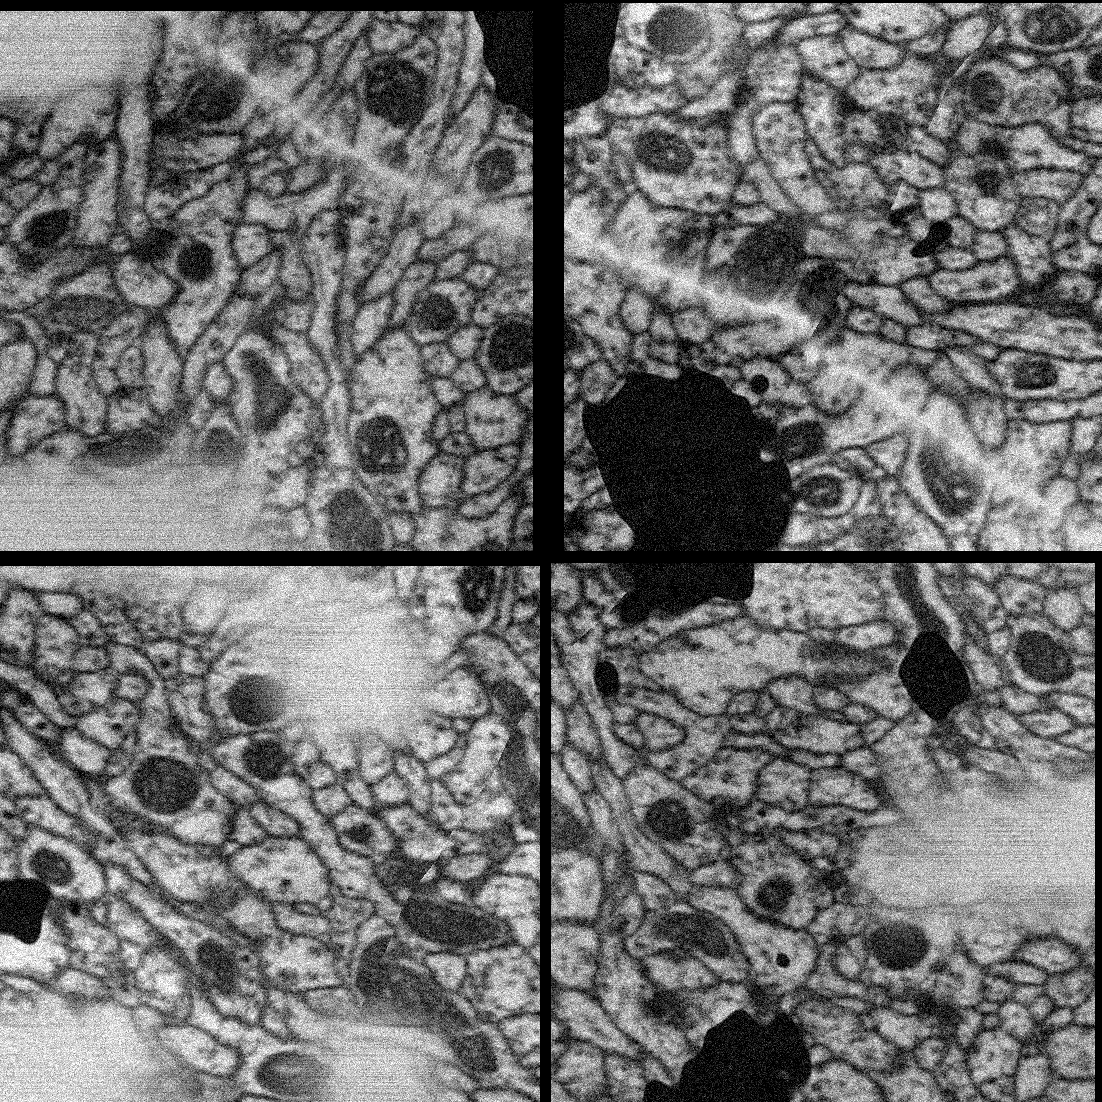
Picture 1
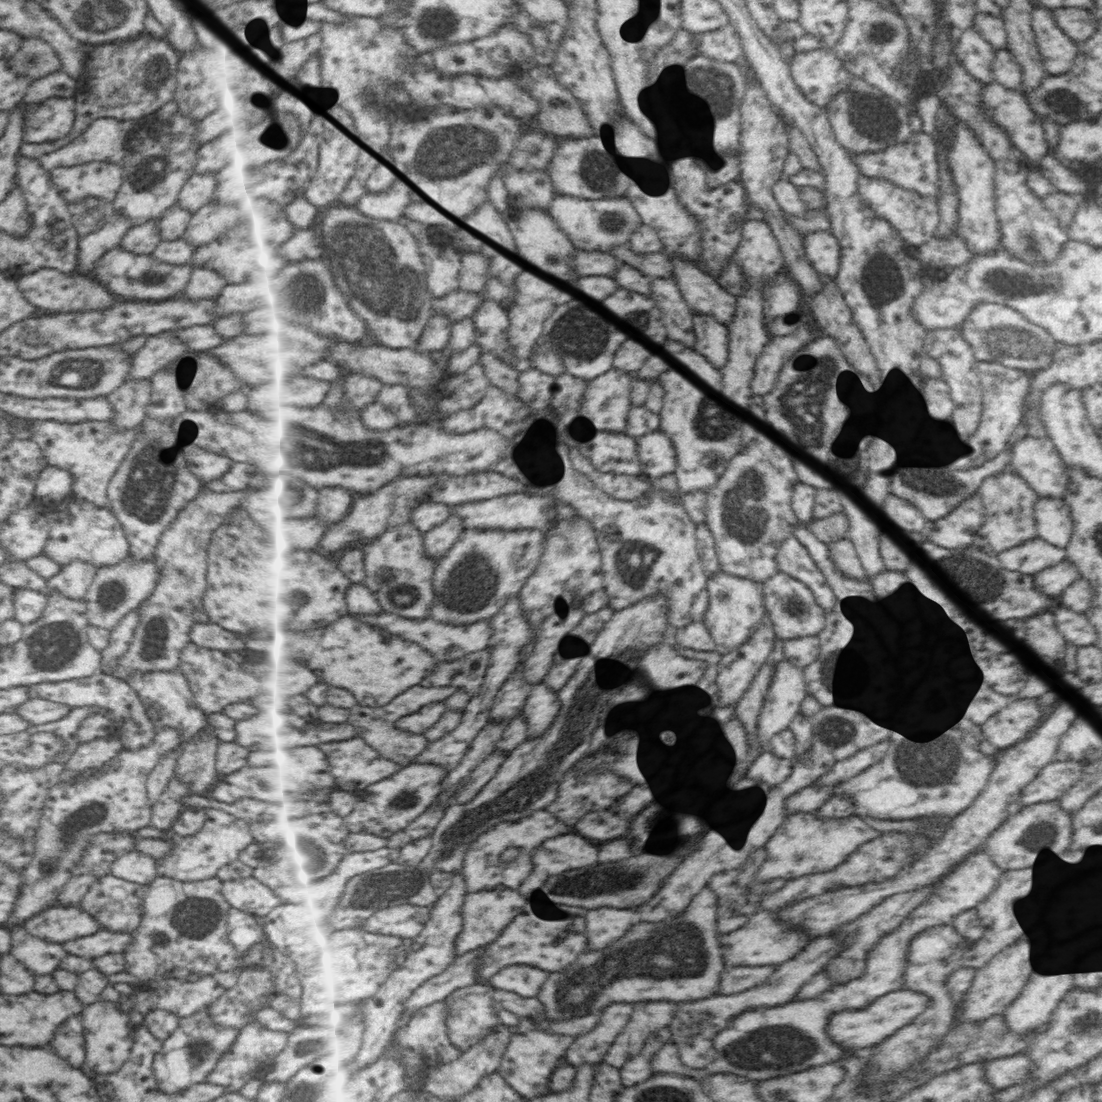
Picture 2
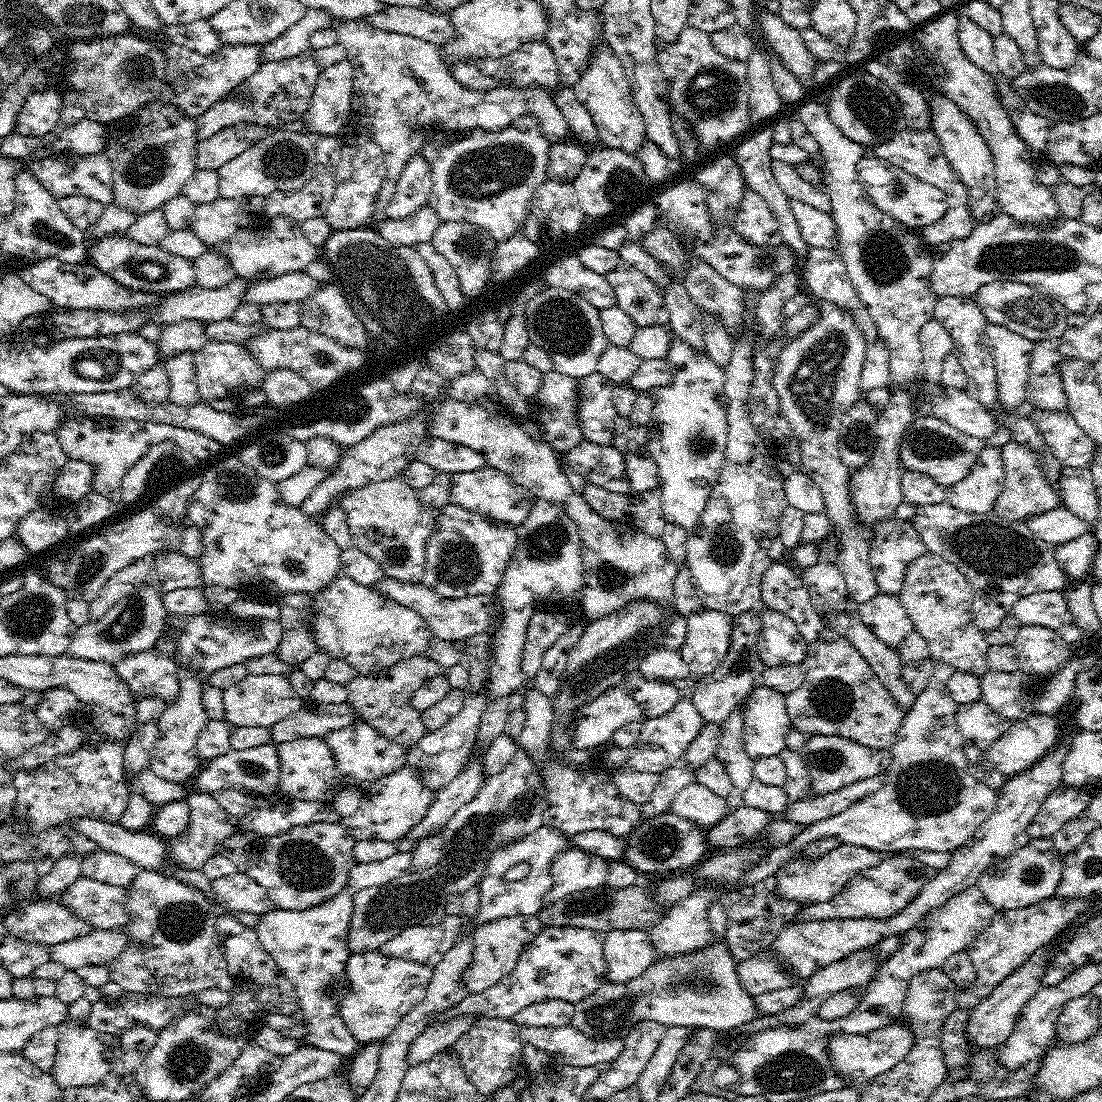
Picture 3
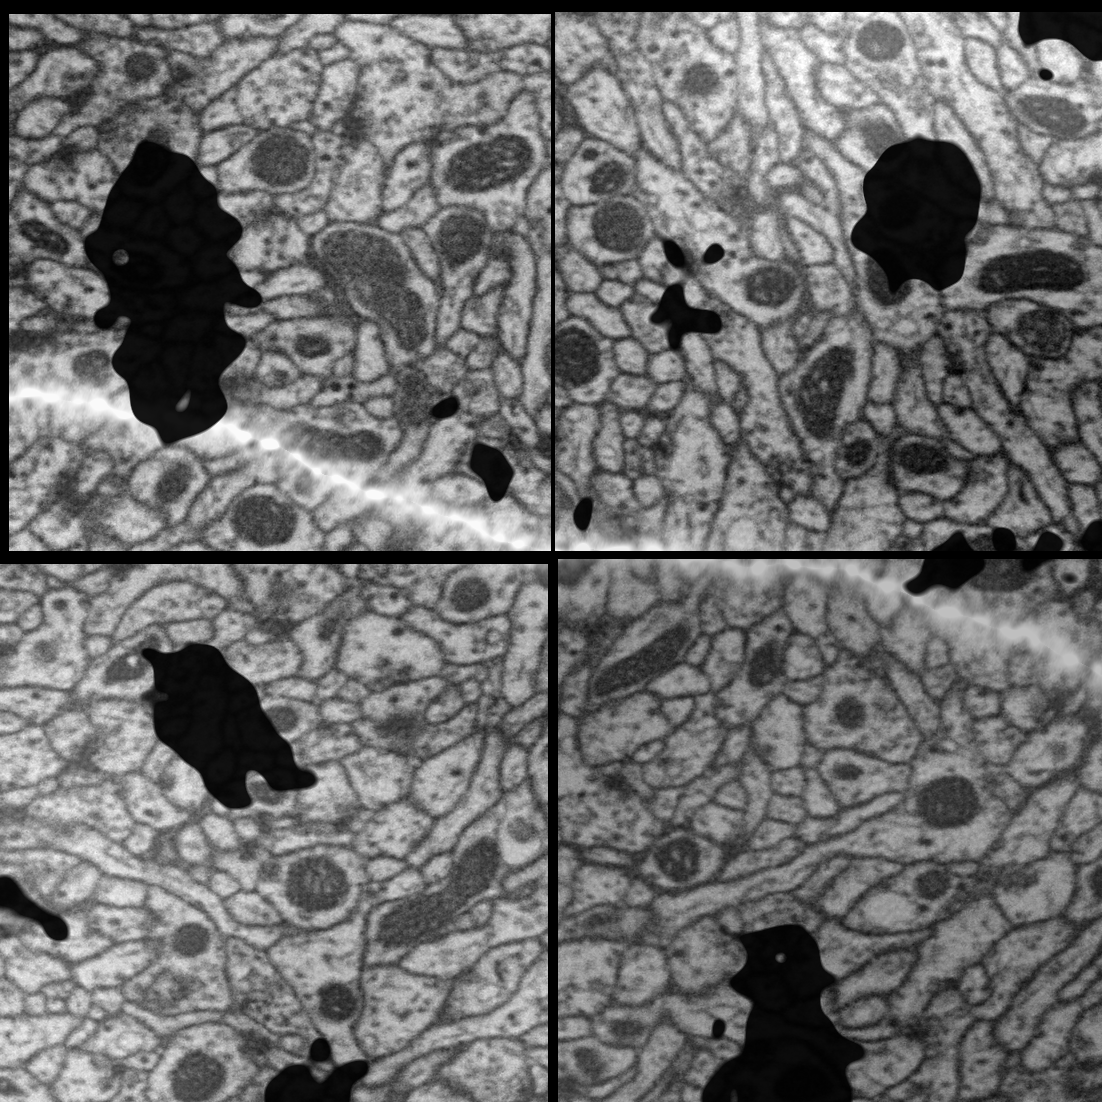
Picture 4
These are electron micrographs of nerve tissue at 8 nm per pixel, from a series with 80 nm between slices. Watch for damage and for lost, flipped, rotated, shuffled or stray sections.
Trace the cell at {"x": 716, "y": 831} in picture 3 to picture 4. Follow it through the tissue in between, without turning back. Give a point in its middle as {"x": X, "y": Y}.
{"x": 769, "y": 835}

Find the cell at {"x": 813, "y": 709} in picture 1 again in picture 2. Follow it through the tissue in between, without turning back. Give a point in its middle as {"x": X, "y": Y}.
{"x": 292, "y": 680}

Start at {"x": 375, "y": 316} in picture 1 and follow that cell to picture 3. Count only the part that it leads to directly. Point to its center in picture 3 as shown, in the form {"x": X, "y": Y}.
{"x": 719, "y": 345}

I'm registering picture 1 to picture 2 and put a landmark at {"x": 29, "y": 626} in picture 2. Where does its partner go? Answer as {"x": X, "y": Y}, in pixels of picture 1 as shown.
{"x": 1062, "y": 635}

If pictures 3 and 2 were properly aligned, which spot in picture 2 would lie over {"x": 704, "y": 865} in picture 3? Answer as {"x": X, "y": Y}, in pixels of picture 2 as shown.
{"x": 703, "y": 842}

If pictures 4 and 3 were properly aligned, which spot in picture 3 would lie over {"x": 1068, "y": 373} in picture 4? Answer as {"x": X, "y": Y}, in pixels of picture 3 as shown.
{"x": 1070, "y": 358}

